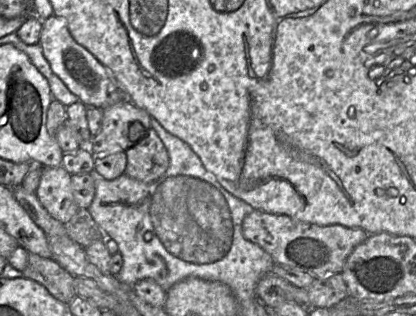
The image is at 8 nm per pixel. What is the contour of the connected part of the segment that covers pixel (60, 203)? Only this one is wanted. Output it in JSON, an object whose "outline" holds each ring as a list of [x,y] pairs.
{"outline":[[[43,167],[35,194],[51,217],[65,224],[79,210],[71,187],[71,174],[64,167]]]}

